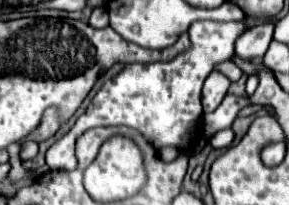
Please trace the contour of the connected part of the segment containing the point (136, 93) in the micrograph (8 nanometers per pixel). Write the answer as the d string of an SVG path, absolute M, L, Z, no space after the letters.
M196 21L190 25L188 35L192 47L180 53L168 63L130 63L122 69L120 75L106 81L104 87L96 93L90 107L80 115L74 127L60 137L46 151L46 165L50 169L76 169L74 155L74 137L80 137L84 131L98 125L128 125L138 129L156 149L172 145L185 151L198 138L198 123L203 114L200 93L206 77L210 75L216 63L222 63L234 55L234 41L244 31L244 23L218 23L218 21Z

